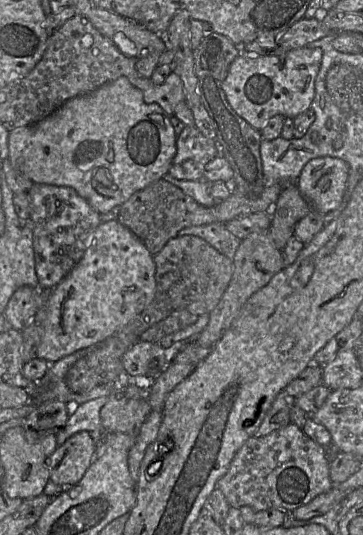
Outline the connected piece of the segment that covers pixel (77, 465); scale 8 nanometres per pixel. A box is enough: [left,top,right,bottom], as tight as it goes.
[48,431,97,488]

